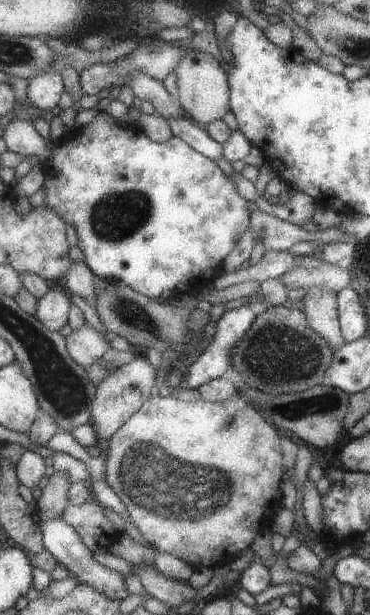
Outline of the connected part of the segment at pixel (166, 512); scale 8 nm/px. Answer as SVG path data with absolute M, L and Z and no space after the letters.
M152 393L146 402L105 442L106 482L124 502L130 519L138 528L138 532L152 547L184 560L194 571L201 568L216 570L221 564L234 561L238 554L242 554L244 550L250 548L252 542L260 534L265 530L270 531L273 526L273 518L281 506L279 490L286 473L282 465L280 438L277 428L268 422L263 414L240 393L223 401L207 401L204 398L197 401L185 401L176 397L153 396Z

